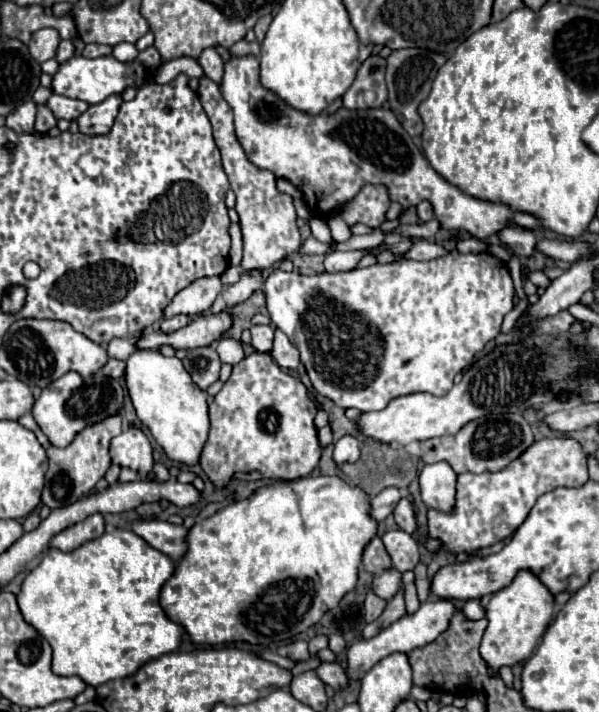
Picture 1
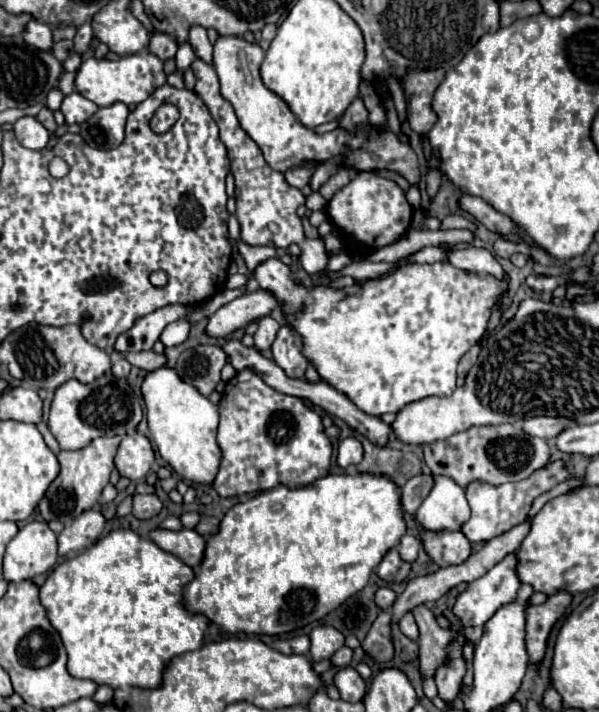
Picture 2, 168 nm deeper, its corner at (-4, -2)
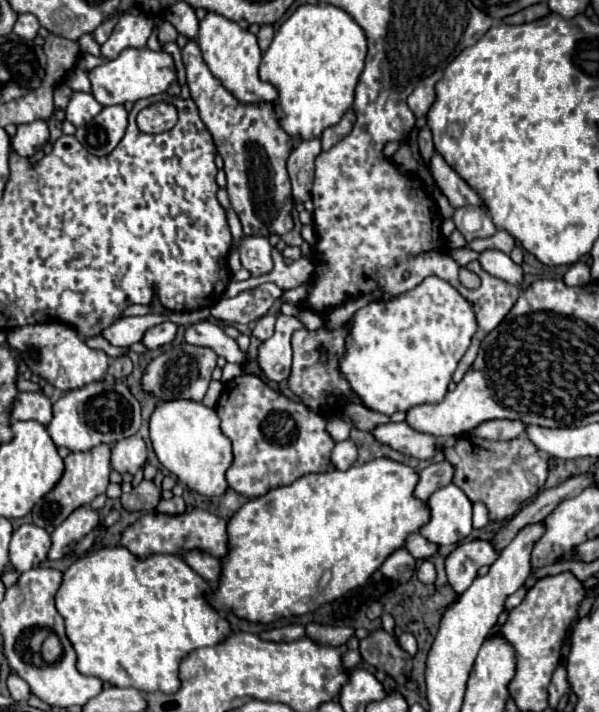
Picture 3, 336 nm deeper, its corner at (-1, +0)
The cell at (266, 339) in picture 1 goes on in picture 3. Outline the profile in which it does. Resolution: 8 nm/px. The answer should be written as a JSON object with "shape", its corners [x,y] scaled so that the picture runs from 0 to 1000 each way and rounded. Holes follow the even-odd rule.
{"shape":[[[442,442],[429,451],[426,462],[422,462],[422,471],[439,479],[439,476],[449,476],[456,471],[456,462],[459,462],[459,442]]]}

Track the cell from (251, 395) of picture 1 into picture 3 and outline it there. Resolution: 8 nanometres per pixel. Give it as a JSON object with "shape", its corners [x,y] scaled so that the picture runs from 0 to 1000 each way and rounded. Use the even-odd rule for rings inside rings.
{"shape":[[[399,527],[379,535],[359,577],[369,588],[369,605],[389,622],[389,650],[376,673],[396,692],[436,698],[449,687],[486,681],[506,667],[549,659],[559,619],[543,605],[539,583],[459,552],[429,527]],[[446,586],[449,594],[439,594]]]}

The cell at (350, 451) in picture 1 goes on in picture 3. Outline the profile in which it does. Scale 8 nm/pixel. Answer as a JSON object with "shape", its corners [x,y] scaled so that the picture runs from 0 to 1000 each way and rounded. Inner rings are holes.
{"shape":[[[586,617],[559,622],[556,636],[553,636],[553,647],[556,647],[556,653],[559,653],[563,659],[569,659],[569,662],[583,659],[583,656],[593,653],[593,647],[596,647],[596,625],[593,625]]]}

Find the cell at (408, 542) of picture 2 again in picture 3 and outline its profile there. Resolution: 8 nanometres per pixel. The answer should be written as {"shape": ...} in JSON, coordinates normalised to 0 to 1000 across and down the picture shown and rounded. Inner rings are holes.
{"shape":[[[686,749],[686,751],[679,754],[679,760],[676,760],[676,771],[679,771],[693,785],[706,788],[706,785],[716,785],[716,782],[730,774],[730,765],[720,763],[720,760],[713,760],[713,757],[710,757],[706,751],[699,751],[699,749]]]}

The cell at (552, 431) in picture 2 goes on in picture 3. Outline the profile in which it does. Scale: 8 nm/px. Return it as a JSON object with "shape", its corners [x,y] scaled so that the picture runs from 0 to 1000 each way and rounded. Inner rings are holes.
{"shape":[[[810,591],[803,594],[796,603],[790,603],[790,608],[796,614],[806,614],[806,617],[820,617],[820,619],[846,619],[846,617],[860,617],[866,611],[873,611],[873,600],[880,600],[876,594],[866,594],[866,591]]]}

